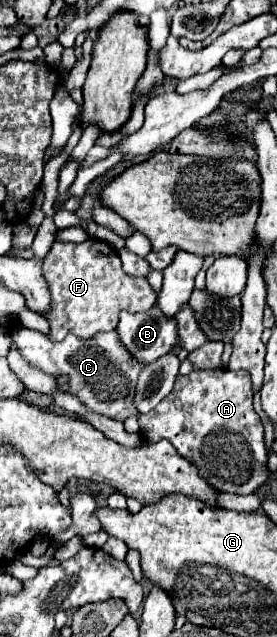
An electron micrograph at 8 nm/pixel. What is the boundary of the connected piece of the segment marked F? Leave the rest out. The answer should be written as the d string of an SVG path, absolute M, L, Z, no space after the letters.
M94 237L84 243L56 241L42 261L42 275L52 297L50 309L44 315L50 323L50 341L62 341L66 333L86 339L98 331L112 331L118 325L120 311L146 311L158 297L146 279L130 277L122 271L118 251L112 245Z

